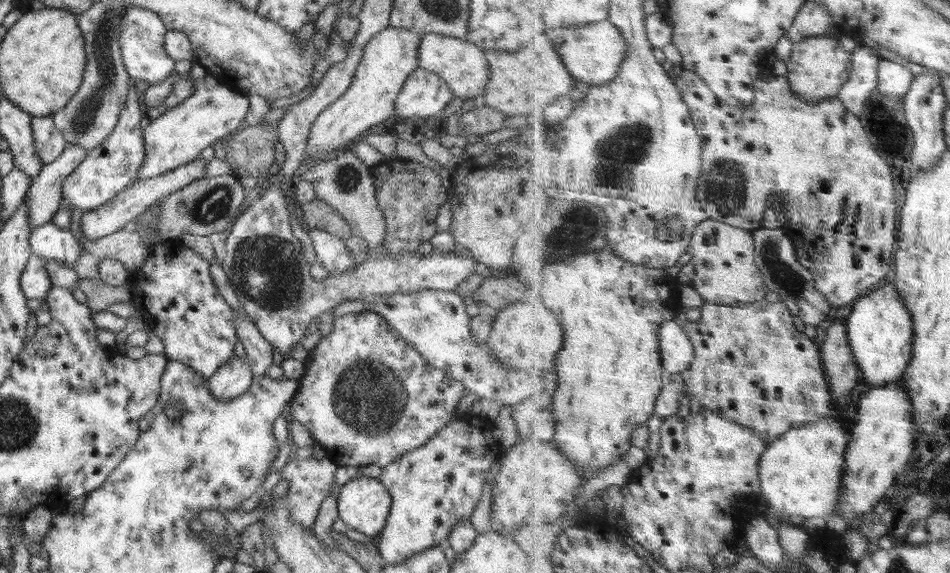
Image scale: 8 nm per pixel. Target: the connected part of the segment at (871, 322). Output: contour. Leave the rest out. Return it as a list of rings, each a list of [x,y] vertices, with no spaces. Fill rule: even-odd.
[[[894,280],[885,282],[854,306],[846,324],[849,326],[849,337],[856,360],[863,370],[862,383],[869,389],[902,380],[914,358],[916,325],[915,316],[909,310],[905,298],[900,296],[900,289],[896,287]]]

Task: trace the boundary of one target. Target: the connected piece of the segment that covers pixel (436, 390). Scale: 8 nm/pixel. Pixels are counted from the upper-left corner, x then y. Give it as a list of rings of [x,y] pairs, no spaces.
[[[370,311],[336,317],[334,330],[327,336],[322,337],[316,347],[309,352],[306,358],[304,375],[298,382],[298,390],[290,402],[286,415],[288,418],[300,422],[310,432],[315,444],[318,444],[326,453],[326,457],[337,464],[338,467],[360,467],[368,466],[368,464],[377,464],[379,467],[384,467],[388,466],[390,462],[394,462],[396,458],[404,457],[408,452],[413,452],[416,448],[427,444],[438,431],[442,430],[442,427],[450,422],[451,415],[456,411],[456,406],[462,400],[462,396],[470,393],[464,387],[464,384],[461,384],[446,372],[433,368],[414,346],[405,343],[399,333],[394,331],[382,316]]]

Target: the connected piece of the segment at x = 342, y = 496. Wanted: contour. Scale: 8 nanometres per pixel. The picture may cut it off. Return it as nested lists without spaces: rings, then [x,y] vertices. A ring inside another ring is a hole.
[[[358,475],[341,486],[337,503],[338,517],[346,525],[373,538],[380,534],[384,524],[386,524],[386,518],[388,518],[392,504],[392,495],[390,495],[388,489],[378,479]]]

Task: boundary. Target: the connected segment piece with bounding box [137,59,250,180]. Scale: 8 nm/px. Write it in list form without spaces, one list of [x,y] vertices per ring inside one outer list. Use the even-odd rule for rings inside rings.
[[[193,59],[176,60],[174,63],[176,66],[174,70],[178,71],[178,75],[194,83],[193,96],[184,100],[178,107],[168,109],[158,118],[145,122],[142,138],[146,157],[142,167],[138,169],[137,180],[154,178],[178,166],[190,164],[192,160],[201,157],[204,148],[220,144],[243,126],[243,120],[250,109],[249,99],[234,88],[230,88],[228,84],[216,81],[213,75],[207,74],[203,80],[194,80],[189,74],[193,61]]]

